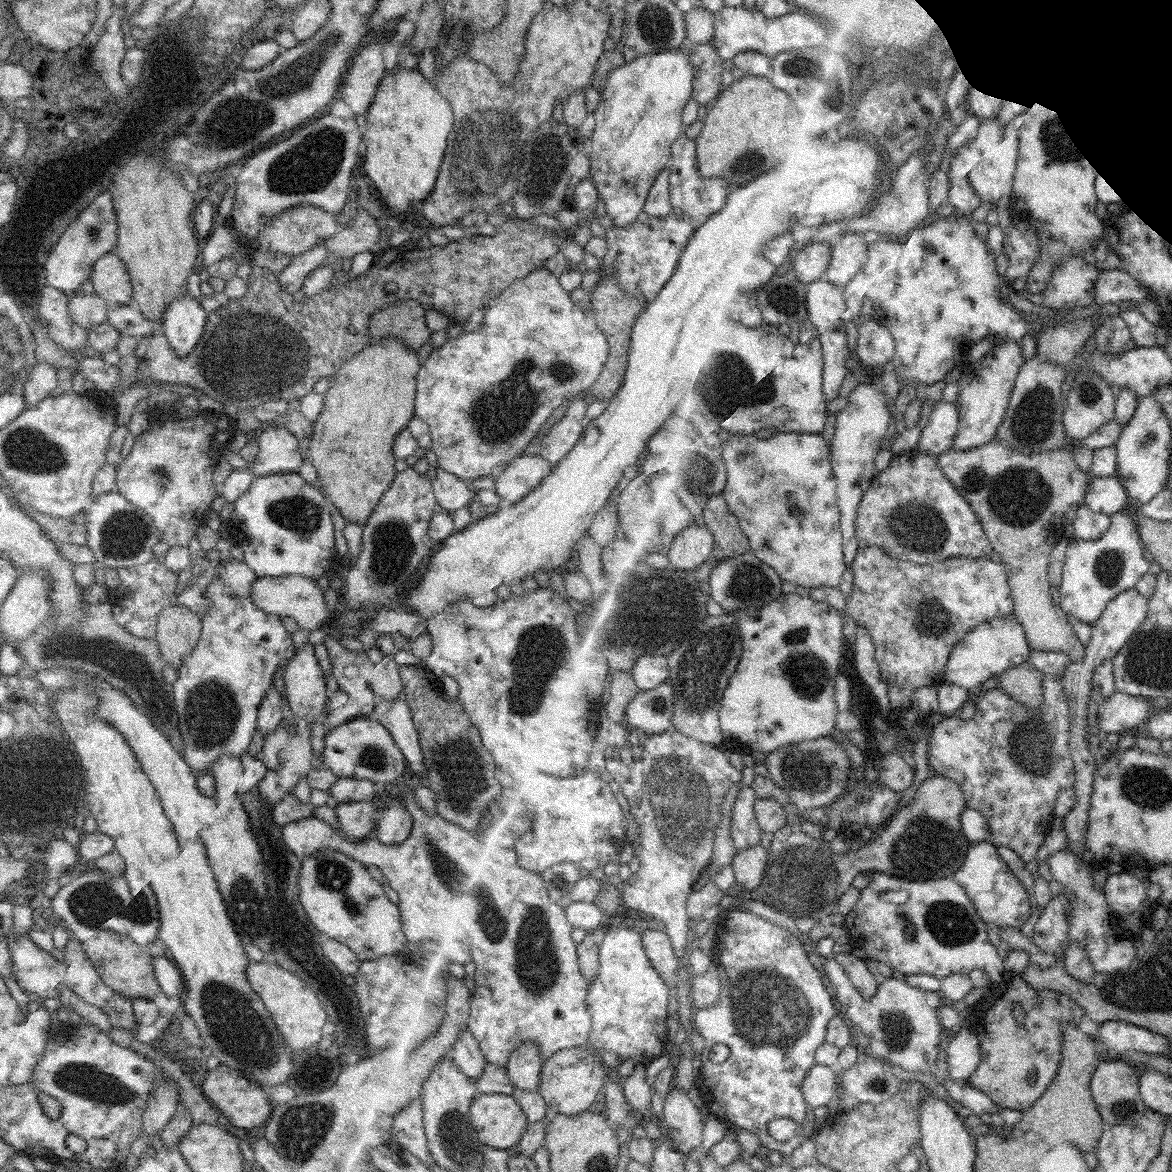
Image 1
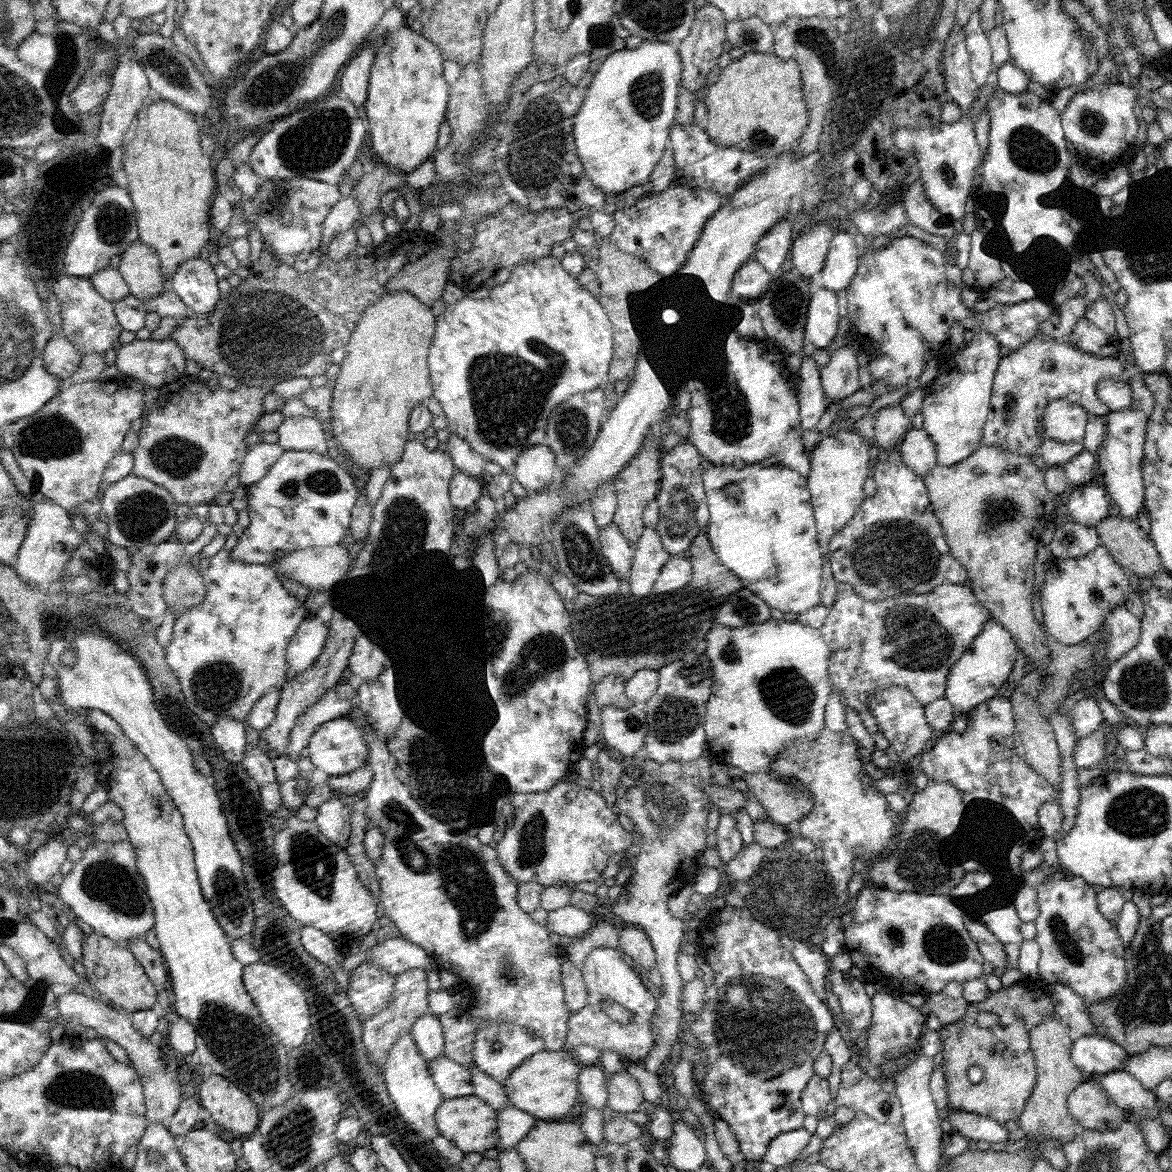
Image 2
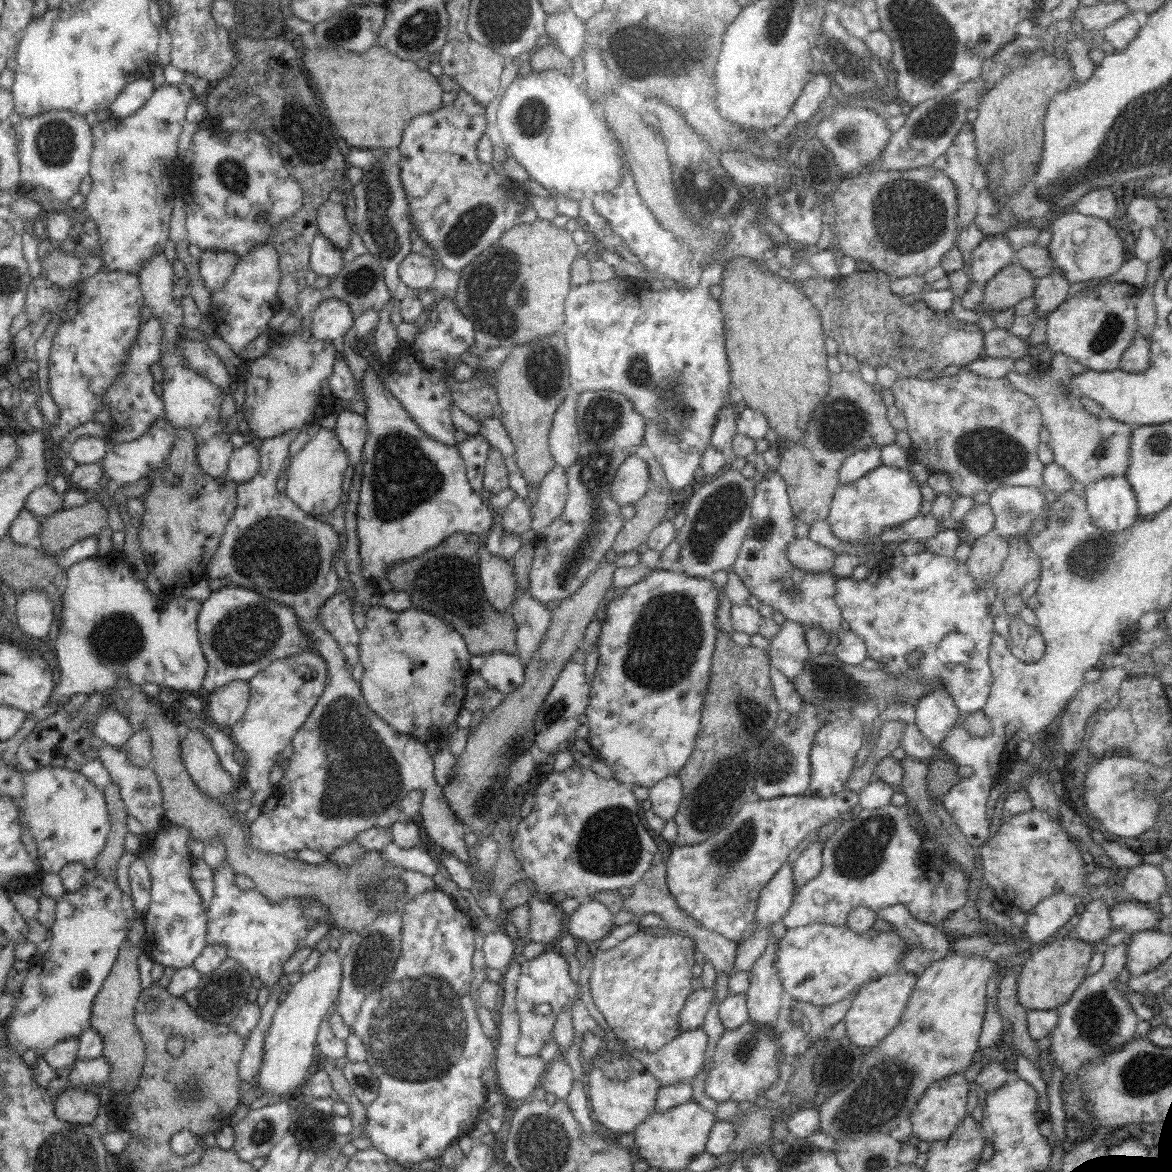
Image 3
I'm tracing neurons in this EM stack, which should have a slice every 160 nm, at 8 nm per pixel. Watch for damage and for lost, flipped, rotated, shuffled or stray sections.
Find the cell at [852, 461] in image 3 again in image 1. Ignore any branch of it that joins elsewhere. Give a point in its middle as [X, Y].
[280, 453]

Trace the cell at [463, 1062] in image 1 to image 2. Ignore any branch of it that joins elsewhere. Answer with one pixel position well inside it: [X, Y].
[428, 1032]

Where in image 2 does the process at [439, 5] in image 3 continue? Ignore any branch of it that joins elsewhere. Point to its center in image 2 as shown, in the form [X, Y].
[751, 36]

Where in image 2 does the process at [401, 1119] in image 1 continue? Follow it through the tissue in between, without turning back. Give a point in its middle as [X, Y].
[391, 1156]

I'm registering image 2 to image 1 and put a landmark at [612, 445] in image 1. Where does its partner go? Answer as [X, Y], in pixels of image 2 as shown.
[622, 441]

